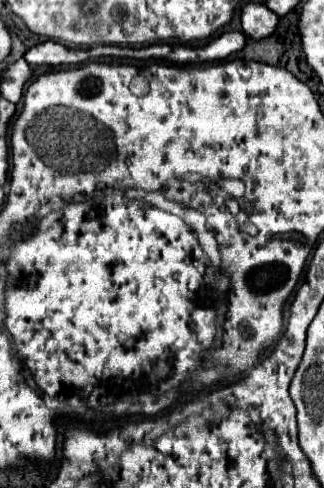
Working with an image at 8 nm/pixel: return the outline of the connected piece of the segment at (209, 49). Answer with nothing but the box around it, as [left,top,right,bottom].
[197,32,247,62]

